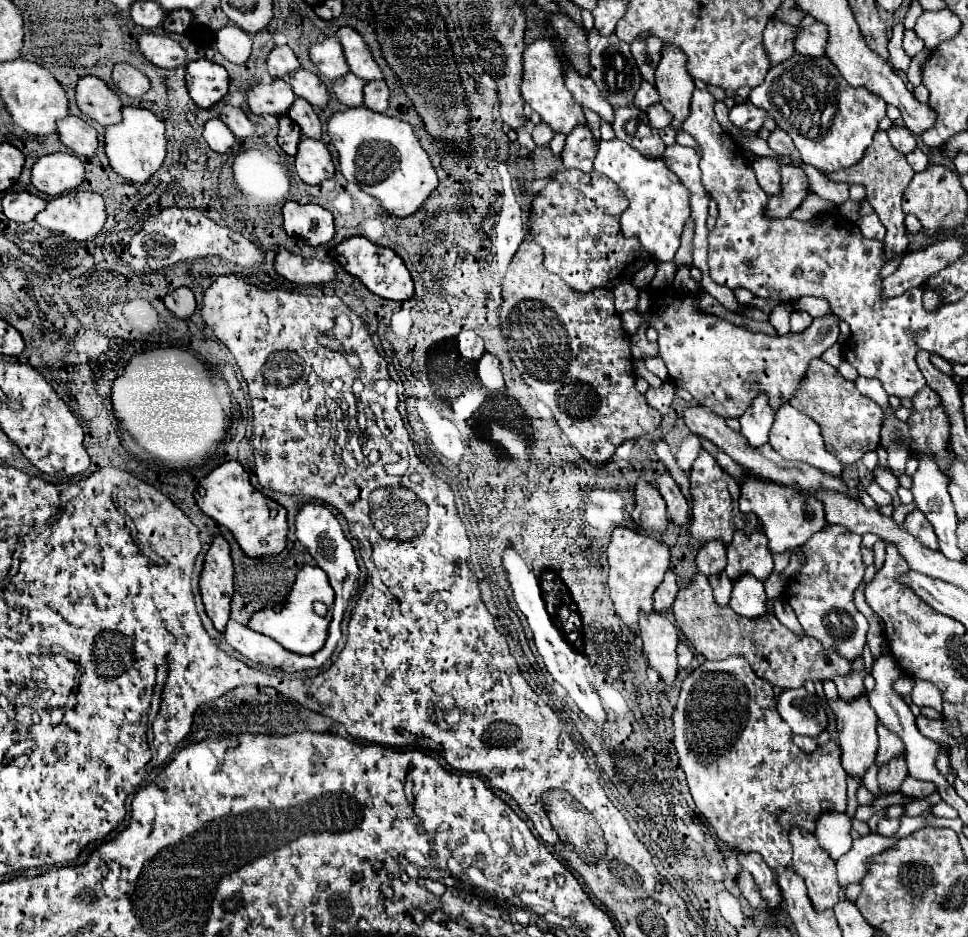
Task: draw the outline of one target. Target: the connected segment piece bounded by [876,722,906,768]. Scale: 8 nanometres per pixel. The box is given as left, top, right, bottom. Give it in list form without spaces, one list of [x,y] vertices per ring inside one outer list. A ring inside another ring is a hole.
[[[878,722],[878,738],[880,738],[880,746],[876,752],[876,766],[878,768],[882,764],[886,764],[886,760],[892,760],[898,754],[902,754],[906,758],[906,748],[904,748],[902,740],[898,740],[898,736],[894,736],[882,722]]]

